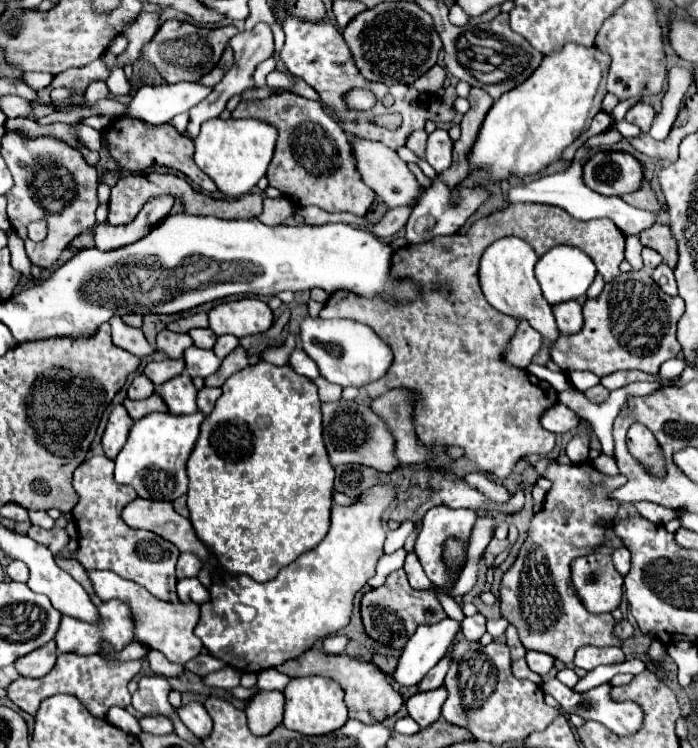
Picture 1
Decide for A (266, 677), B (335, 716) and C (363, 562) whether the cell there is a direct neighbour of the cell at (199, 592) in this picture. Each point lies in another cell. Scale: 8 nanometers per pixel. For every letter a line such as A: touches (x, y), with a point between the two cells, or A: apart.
A: apart
B: apart
C: touches (209, 598)

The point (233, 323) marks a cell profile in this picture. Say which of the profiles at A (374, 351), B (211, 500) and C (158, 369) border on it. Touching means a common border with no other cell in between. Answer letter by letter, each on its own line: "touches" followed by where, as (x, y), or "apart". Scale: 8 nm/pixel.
A: apart
B: apart
C: apart

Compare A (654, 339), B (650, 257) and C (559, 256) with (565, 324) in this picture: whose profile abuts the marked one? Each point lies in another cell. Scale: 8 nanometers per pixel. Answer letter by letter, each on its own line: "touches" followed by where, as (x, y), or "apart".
A: touches (580, 329)
B: apart
C: touches (564, 302)

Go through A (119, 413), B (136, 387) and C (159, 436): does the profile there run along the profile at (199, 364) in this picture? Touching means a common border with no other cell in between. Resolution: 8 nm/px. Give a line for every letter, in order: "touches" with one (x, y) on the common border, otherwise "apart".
A: apart
B: apart
C: apart

